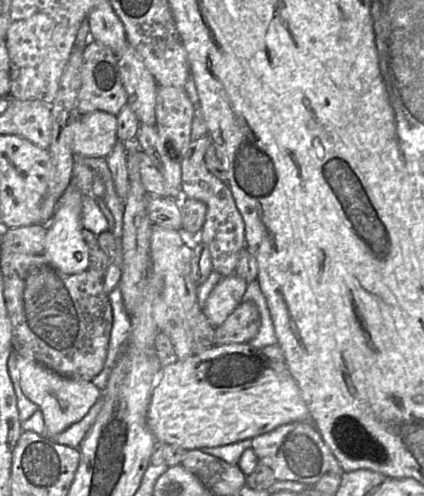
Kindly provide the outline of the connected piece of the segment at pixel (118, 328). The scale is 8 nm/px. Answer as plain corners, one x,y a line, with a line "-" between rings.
118,286
115,287
108,294
108,297
113,313
112,335
109,339
104,367
102,371
91,380
92,383
101,391
103,391
107,386
118,353
129,337
131,328
130,316
125,311
120,288

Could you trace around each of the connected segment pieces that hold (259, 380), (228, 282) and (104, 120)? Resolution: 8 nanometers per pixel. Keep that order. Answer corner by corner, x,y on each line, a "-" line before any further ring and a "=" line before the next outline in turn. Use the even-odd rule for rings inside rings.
245,342
214,345
163,366
147,413
147,424
156,441
177,445
186,451
252,439
297,421
310,421
310,414
285,361
271,359
261,349
=
232,274
222,277
210,292
202,313
215,328
220,326
242,302
249,283
=
95,111
72,122
72,152
78,158
106,158
117,138
117,116

